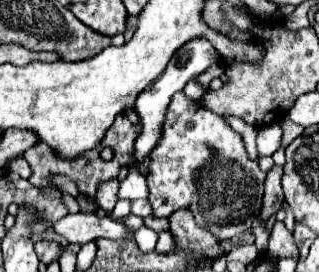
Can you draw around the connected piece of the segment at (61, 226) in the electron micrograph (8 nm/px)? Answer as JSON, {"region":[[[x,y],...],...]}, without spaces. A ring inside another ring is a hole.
{"region":[[[76,212],[66,214],[54,224],[56,234],[66,238],[70,244],[86,244],[96,238],[108,240],[132,240],[134,232],[128,230],[122,222],[114,222],[108,216],[98,218],[92,212]]]}

